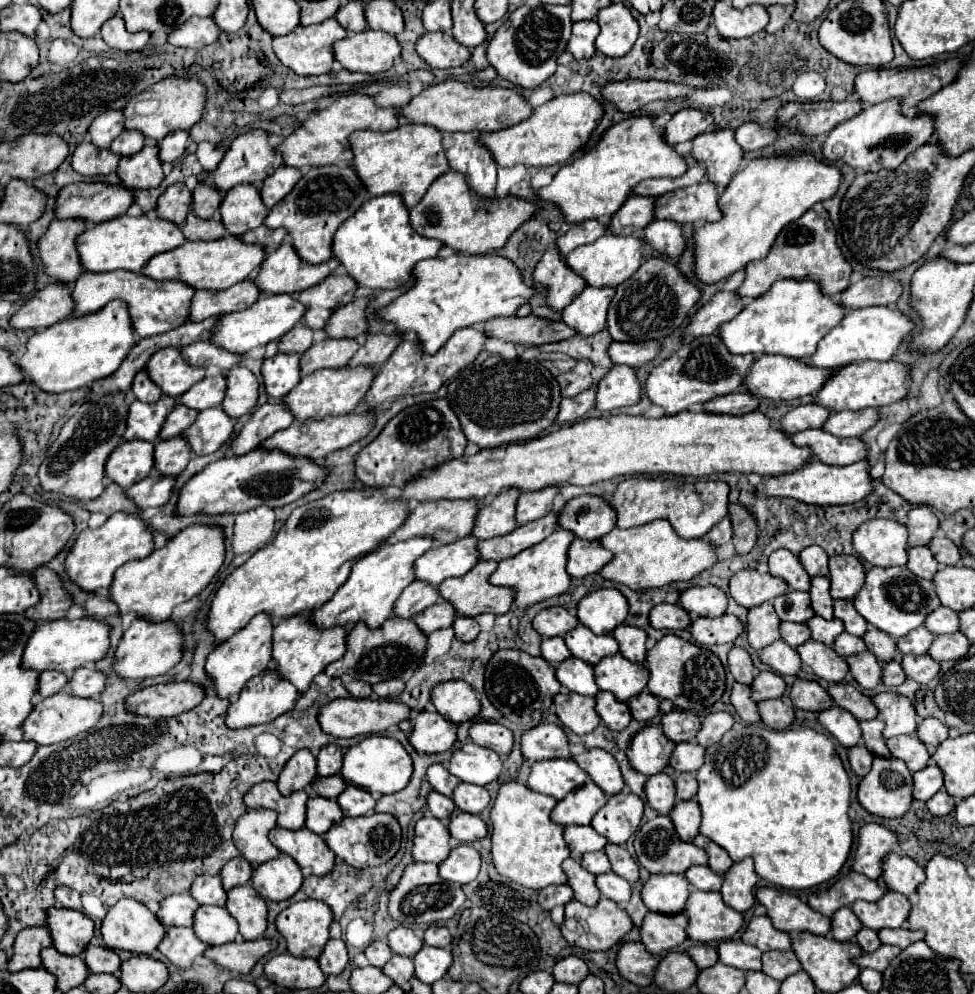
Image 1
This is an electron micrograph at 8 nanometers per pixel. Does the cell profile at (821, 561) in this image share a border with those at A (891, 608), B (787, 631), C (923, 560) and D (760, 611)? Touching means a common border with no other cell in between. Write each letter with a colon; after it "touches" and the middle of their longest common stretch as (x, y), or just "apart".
A: apart
B: apart
C: apart
D: apart

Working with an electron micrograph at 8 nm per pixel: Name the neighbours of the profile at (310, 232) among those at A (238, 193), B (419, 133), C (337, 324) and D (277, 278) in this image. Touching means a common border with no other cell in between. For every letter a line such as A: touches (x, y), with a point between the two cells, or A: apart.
A: touches (265, 216)
B: touches (360, 179)
C: apart
D: touches (306, 261)

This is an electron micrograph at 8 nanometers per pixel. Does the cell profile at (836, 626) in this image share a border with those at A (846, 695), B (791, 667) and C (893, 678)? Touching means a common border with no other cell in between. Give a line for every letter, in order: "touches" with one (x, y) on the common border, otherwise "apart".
A: apart
B: apart
C: apart

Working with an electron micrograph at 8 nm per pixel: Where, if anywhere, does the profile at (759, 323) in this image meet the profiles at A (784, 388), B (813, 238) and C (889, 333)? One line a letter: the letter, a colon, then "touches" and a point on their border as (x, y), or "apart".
A: touches (779, 355)
B: touches (797, 279)
C: touches (824, 335)

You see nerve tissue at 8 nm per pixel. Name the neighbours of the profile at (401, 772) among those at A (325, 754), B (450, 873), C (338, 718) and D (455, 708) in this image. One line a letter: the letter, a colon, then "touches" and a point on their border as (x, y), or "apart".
A: touches (342, 762)
B: apart
C: touches (374, 734)
D: apart

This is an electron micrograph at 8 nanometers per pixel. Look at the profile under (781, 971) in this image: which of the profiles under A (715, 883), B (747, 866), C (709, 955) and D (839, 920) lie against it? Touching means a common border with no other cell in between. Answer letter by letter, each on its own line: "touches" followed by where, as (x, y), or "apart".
A: apart
B: apart
C: apart
D: apart

